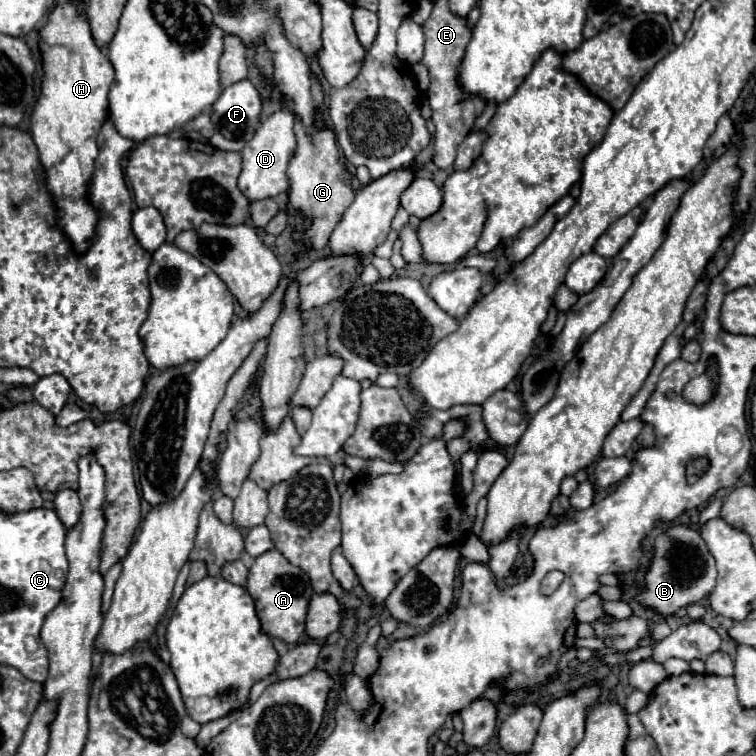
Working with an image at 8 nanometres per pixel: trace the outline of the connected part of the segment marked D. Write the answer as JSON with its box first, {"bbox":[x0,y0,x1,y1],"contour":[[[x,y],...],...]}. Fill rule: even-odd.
{"bbox":[239,110,295,202],"contour":[[[279,110],[271,114],[255,132],[255,136],[247,142],[243,156],[243,172],[239,176],[239,190],[249,198],[249,202],[263,200],[263,198],[275,198],[281,192],[287,192],[287,164],[295,150],[295,132],[293,132],[293,116],[285,110]]]}

